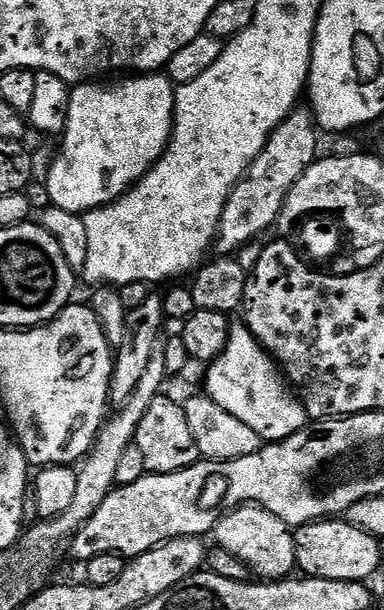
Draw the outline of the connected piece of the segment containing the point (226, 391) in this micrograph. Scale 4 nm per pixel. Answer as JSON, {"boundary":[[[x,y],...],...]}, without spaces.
{"boundary":[[[246,325],[231,328],[229,344],[205,375],[206,397],[212,398],[229,416],[237,416],[263,438],[264,443],[280,442],[308,425],[307,409],[289,385],[280,365],[263,349]]]}

